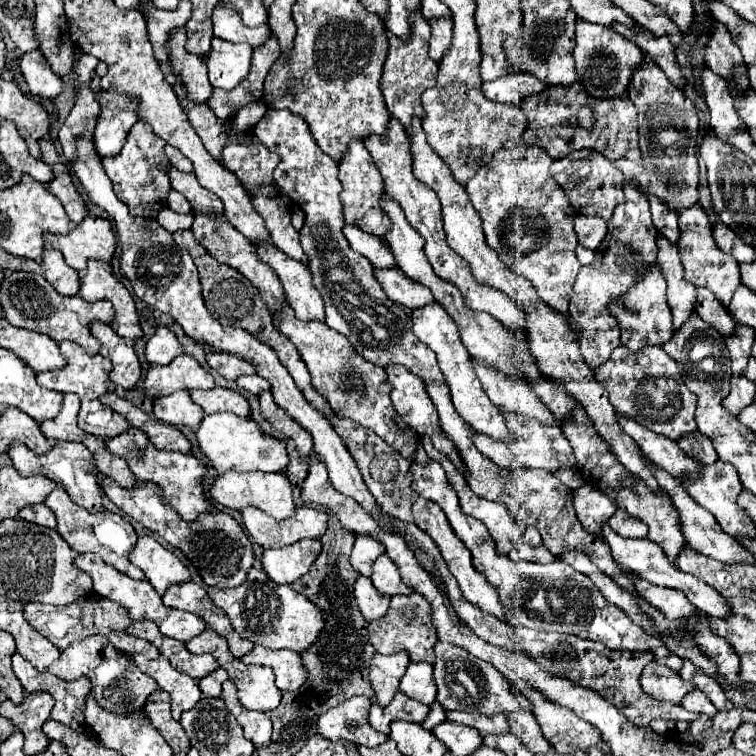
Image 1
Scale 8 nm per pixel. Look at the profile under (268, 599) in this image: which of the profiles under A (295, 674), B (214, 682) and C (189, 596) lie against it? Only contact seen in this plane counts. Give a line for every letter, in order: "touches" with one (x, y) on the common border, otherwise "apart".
A: touches (278, 649)
B: apart
C: touches (233, 627)

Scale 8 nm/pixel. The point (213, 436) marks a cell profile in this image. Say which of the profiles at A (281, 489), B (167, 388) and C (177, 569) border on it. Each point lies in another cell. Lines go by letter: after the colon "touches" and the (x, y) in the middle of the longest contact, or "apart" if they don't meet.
A: touches (252, 471)
B: apart
C: apart

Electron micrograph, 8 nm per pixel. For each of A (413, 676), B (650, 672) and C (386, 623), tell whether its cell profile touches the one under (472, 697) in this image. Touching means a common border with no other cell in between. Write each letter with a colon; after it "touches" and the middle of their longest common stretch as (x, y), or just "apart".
A: touches (434, 681)
B: apart
C: touches (434, 652)

